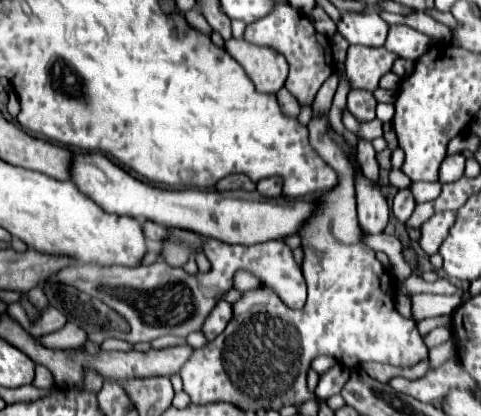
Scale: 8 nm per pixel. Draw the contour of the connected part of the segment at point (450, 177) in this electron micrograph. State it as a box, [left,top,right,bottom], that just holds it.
[440,154,464,182]

